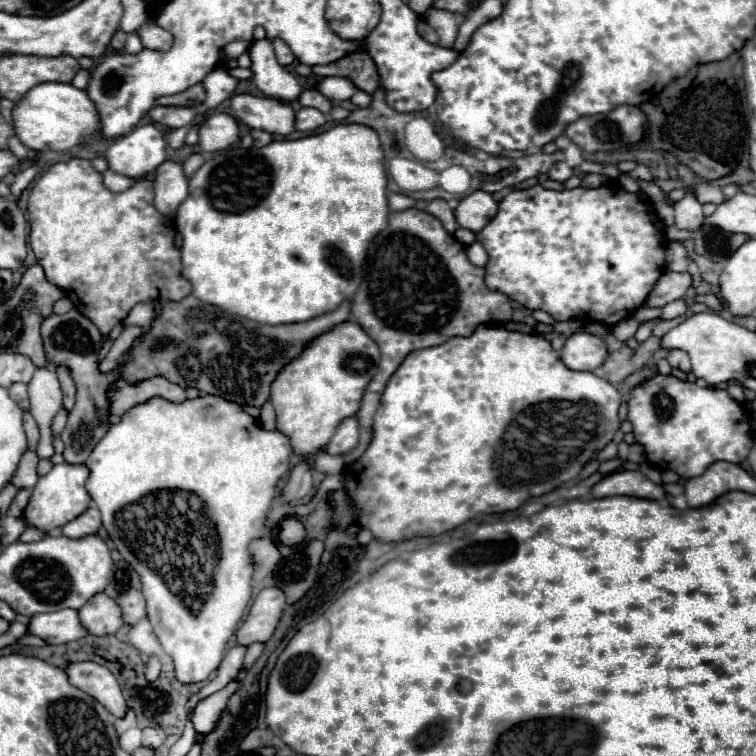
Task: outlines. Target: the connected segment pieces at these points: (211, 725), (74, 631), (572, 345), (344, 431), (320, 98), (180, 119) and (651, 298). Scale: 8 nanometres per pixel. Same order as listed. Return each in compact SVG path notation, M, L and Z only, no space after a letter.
M230 680L222 690L198 700L194 710L188 714L188 720L192 722L198 736L206 736L216 728L218 720L226 712L228 698L236 694L238 688L240 688L240 680Z
M64 608L58 612L36 614L30 624L30 634L44 638L48 644L68 644L72 640L80 640L90 632L82 626L78 610Z
M584 330L574 332L560 350L560 358L570 370L588 370L588 372L602 366L606 354L608 354L606 342L600 336L594 336Z
M346 418L338 426L330 444L326 446L326 452L330 456L344 456L344 454L352 452L356 446L358 446L358 422L356 422L356 418Z
M304 90L304 92L300 94L298 102L300 102L300 106L318 108L318 110L324 112L324 114L328 114L328 112L332 110L332 102L330 102L324 94L320 94L318 90Z
M154 106L150 110L150 118L168 128L188 126L194 116L196 116L194 106Z
M666 270L660 280L656 282L656 286L652 288L652 292L648 294L644 306L652 306L652 308L660 308L666 306L678 298L682 298L686 294L686 288L692 284L692 276L688 272L680 274L680 272L670 272Z

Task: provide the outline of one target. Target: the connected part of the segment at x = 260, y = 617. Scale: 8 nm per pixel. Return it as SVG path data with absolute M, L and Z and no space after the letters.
M280 586L262 588L256 596L248 618L236 632L238 644L252 644L252 642L266 642L274 634L282 612L286 606L286 594Z

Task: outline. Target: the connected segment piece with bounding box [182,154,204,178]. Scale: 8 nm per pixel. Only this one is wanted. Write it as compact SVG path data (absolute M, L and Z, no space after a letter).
M192 154L192 156L184 162L184 166L182 166L186 178L190 178L190 176L192 176L192 174L202 166L202 164L204 164L204 158L202 158L200 154Z

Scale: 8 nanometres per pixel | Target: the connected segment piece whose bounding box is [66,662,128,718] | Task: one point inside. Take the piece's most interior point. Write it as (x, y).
(99, 682)

